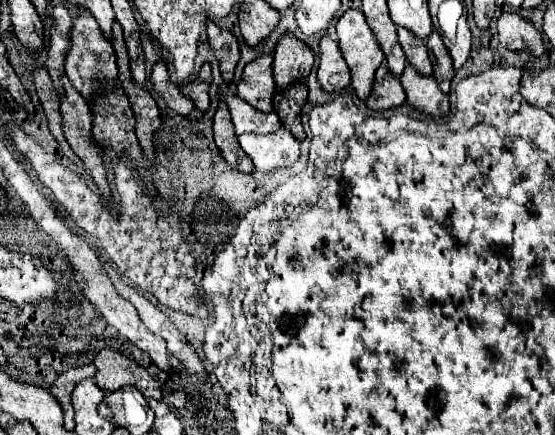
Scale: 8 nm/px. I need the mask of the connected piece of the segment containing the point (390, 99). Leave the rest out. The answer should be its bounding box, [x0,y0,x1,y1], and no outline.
[366,65,404,111]

